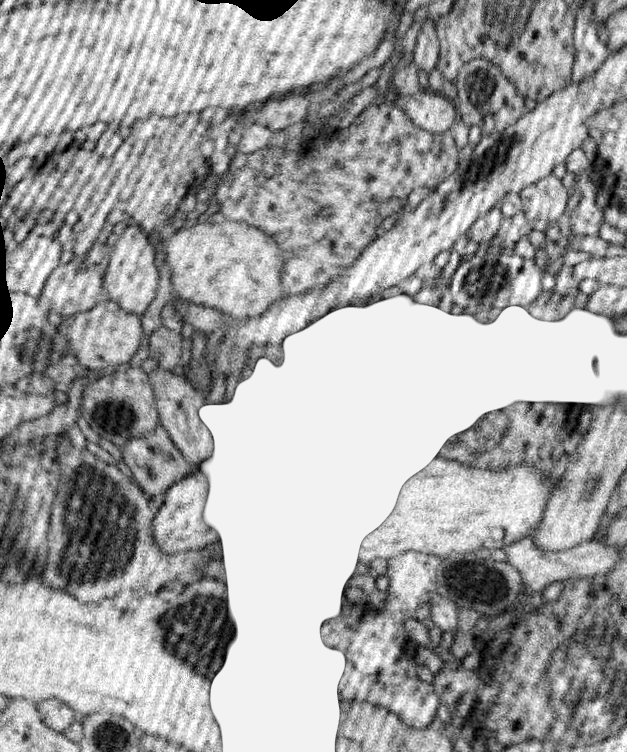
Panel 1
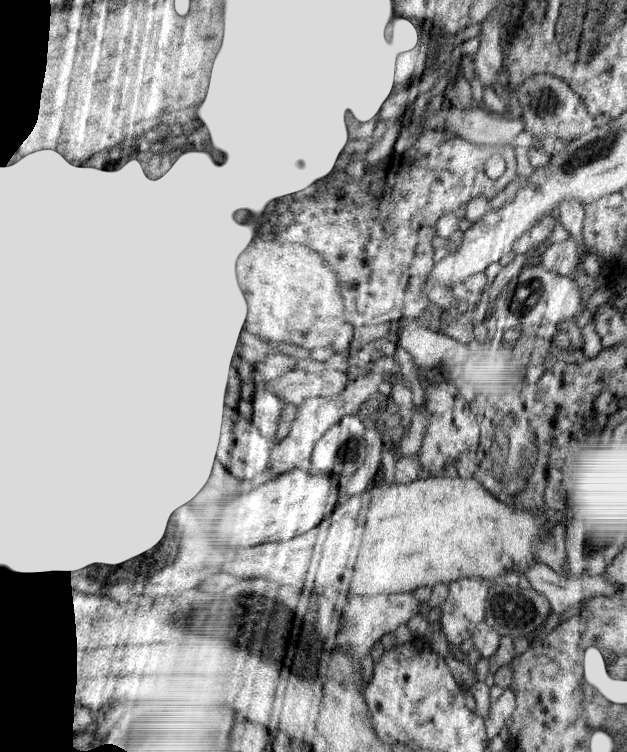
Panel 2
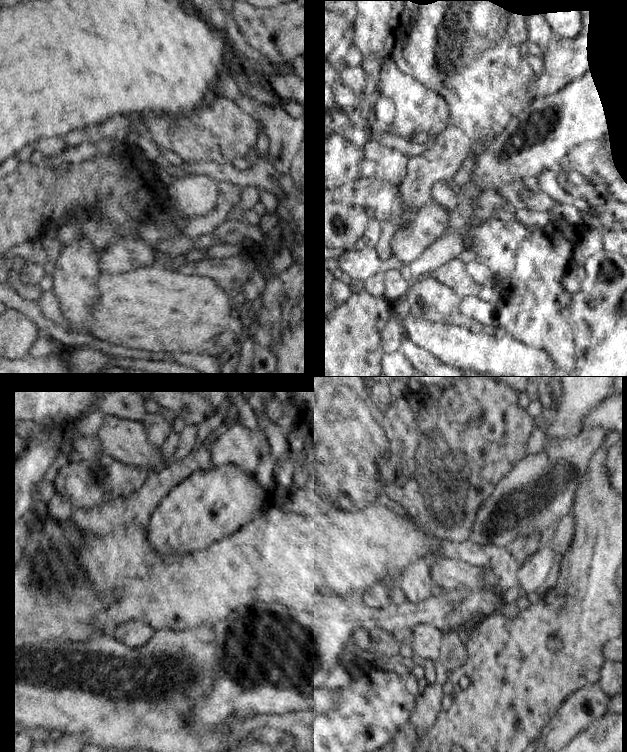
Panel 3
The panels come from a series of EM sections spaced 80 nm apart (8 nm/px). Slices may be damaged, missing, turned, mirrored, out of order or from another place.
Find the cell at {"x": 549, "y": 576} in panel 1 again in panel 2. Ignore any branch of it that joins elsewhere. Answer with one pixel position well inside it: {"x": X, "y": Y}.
{"x": 560, "y": 592}

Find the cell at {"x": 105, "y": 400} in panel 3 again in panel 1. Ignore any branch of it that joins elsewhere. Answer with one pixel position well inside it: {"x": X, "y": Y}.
{"x": 164, "y": 346}

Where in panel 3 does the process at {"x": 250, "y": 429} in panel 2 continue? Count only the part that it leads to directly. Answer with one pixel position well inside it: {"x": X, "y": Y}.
{"x": 125, "y": 439}

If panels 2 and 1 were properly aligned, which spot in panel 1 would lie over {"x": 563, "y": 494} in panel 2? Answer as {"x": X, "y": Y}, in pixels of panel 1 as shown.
{"x": 547, "y": 459}

